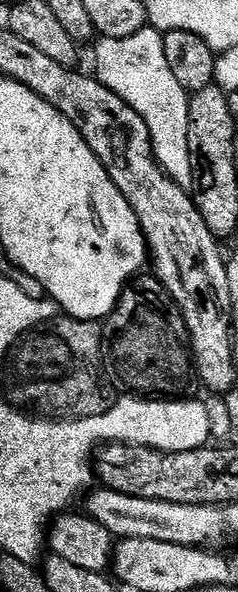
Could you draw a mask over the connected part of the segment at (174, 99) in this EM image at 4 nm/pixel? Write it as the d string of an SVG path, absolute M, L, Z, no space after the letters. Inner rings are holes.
M147 28L127 38L99 37L93 47L94 58L98 61L96 77L116 92L120 100L140 112L144 124L148 124L156 160L173 182L190 188L193 184L188 142L191 95L180 88L176 76L172 76L172 68L168 68L162 35L163 31Z

